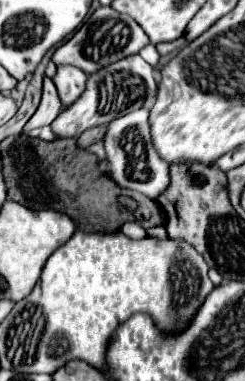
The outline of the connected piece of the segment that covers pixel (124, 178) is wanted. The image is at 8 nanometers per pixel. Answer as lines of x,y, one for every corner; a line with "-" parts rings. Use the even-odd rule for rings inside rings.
142,106
142,110
134,110
122,118
116,118
114,122
108,124
108,134
104,138
104,146
106,146
106,154
108,154
108,162
110,162
110,176
122,186
122,188
130,188
130,190
138,190
142,194
146,194
148,198
156,200
160,194
164,194
170,186
170,166
168,162
164,162
158,152
154,150
152,146
152,140
150,140
150,126
148,126
148,114
150,114
150,108
148,106
-
130,128
136,128
140,132
140,138
144,142
144,160
134,160
126,150
124,146
120,144
122,142
122,136
126,130

